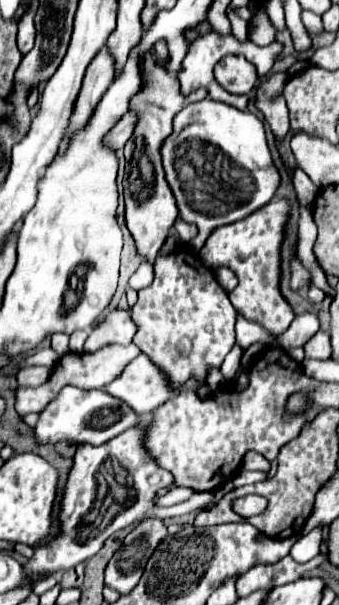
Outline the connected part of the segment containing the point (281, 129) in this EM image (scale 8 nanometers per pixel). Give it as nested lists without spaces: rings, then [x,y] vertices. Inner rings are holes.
[[[276,73],[258,86],[258,94],[256,94],[256,106],[264,114],[276,138],[282,138],[290,130],[288,108],[282,96],[287,80],[287,73]]]

